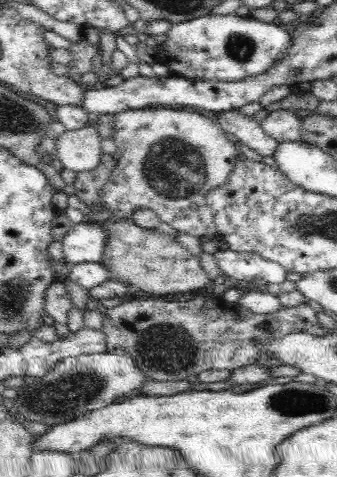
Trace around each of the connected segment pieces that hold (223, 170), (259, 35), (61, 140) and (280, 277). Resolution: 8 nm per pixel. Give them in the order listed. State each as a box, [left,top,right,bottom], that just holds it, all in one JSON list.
[[100,107,239,237],[153,16,292,82],[55,125,101,172],[216,249,287,284]]

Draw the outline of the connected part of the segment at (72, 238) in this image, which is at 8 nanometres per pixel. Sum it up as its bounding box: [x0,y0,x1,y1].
[62,220,106,266]

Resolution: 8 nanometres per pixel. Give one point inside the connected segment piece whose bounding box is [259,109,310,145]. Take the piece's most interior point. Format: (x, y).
(285, 126)

